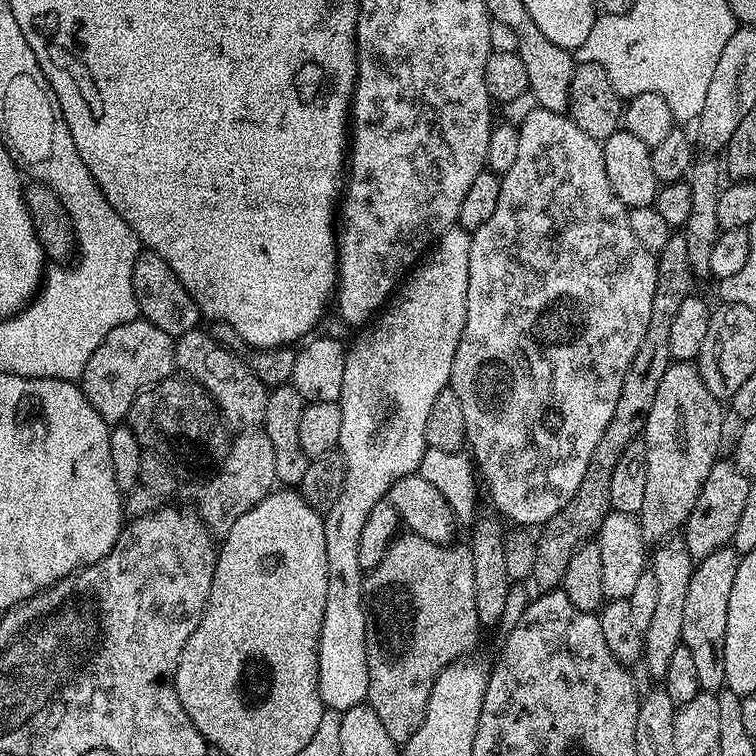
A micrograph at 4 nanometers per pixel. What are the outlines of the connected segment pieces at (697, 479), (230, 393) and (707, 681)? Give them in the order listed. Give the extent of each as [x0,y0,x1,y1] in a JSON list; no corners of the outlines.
[[638,363,724,542],[174,330,270,433],[682,546,740,692]]

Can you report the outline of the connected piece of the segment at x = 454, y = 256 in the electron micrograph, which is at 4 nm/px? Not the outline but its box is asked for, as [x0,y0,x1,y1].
[318,226,472,713]

